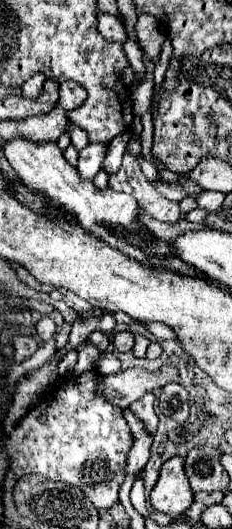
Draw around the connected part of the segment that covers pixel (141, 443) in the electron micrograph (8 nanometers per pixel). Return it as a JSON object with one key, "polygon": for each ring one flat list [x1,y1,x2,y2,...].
{"polygon":[[126,409,124,411,124,417,130,425,130,431,134,435,134,445,128,453,128,459,126,459,126,477,130,475,136,475,140,469,146,467,148,463,148,457,150,457,150,445,152,445,152,437,148,433,144,433,142,429,142,423]]}

